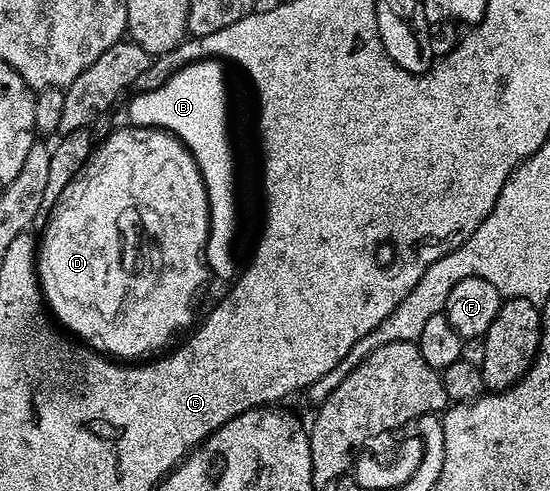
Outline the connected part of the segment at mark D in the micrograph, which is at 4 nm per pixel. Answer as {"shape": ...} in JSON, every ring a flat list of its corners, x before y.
{"shape":[[124,124,121,130,116,130,104,143,97,145,89,156,88,162,66,184,62,196,48,213,48,223,42,228,38,238,38,257,36,272,40,279,42,297,50,311,51,317,69,335,75,336,81,343,87,344,91,349,116,360,140,360,143,354,155,355,179,330,187,331,193,325,192,301,200,290,206,275,206,247,208,245,208,193,192,159,187,146,174,134,167,130,158,130,151,126,133,126]]}

